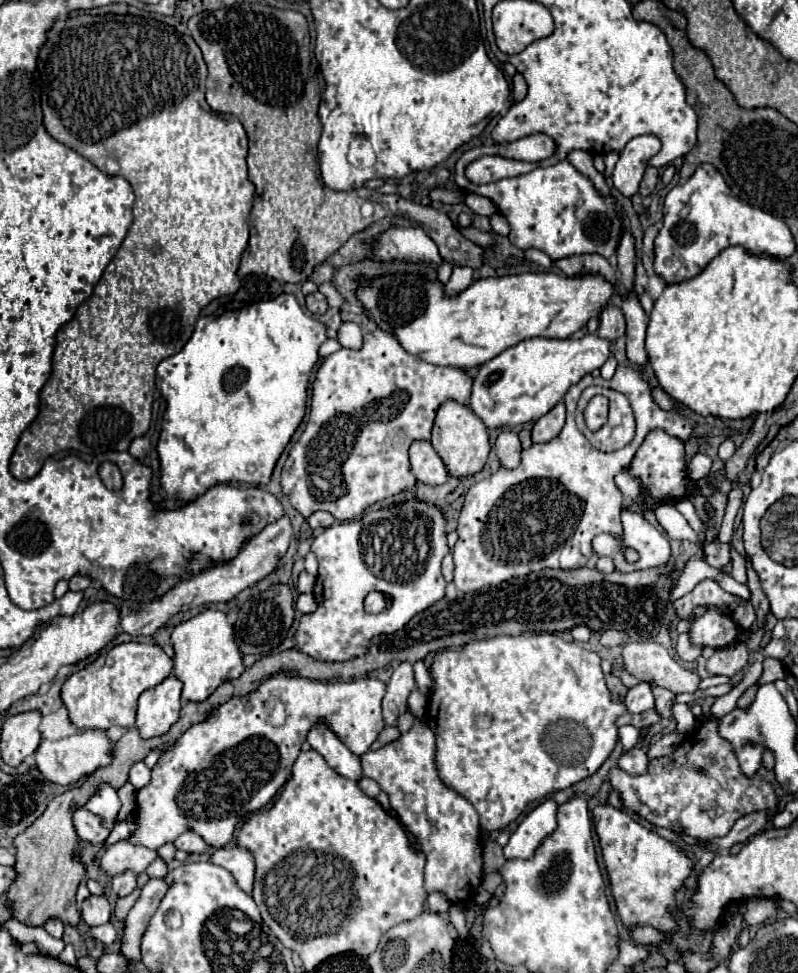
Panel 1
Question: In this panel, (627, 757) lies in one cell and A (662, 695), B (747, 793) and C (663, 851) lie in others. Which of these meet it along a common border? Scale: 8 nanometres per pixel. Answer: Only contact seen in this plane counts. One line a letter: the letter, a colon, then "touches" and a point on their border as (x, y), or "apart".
A: apart
B: touches (631, 773)
C: apart

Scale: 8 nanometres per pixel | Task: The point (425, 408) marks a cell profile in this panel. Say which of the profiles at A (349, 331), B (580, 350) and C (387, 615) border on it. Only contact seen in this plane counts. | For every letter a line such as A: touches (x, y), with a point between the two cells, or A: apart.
A: touches (359, 347)
B: touches (471, 391)
C: touches (353, 519)

